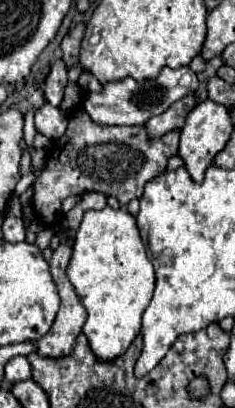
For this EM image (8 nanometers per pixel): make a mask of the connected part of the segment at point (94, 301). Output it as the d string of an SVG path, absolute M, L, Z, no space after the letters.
M126 209L86 211L76 231L66 275L80 297L88 319L82 333L100 361L122 355L140 333L140 319L154 291L154 267L142 245L136 219Z

